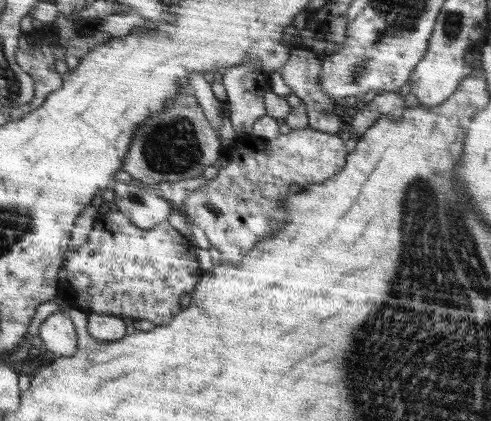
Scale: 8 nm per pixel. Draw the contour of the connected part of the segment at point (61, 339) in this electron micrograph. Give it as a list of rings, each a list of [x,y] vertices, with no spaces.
[[[60,310],[49,315],[39,327],[39,338],[46,348],[59,356],[71,356],[78,350],[78,333],[70,316]]]

